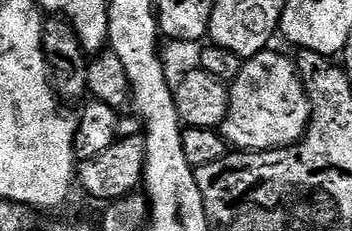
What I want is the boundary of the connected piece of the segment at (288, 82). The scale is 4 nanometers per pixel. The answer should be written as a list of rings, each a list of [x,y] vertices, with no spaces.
[[[264,51],[255,57],[246,58],[237,79],[230,82],[231,102],[221,126],[221,136],[228,146],[236,150],[260,153],[266,149],[284,149],[297,144],[307,134],[307,124],[311,122],[311,100],[307,98],[299,71],[290,56],[282,57],[279,53],[271,52]]]

